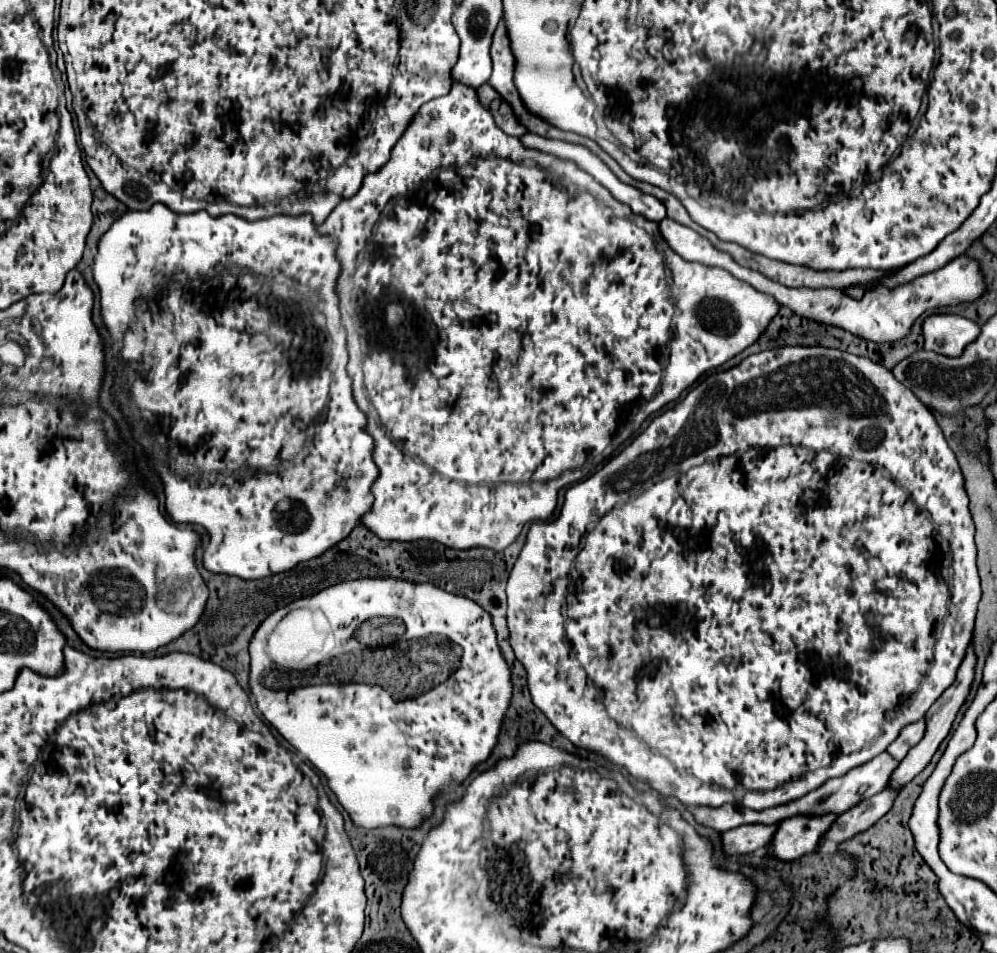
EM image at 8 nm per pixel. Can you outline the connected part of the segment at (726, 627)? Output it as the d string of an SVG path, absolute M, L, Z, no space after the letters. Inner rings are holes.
M778 347L768 349L756 355L746 357L742 363L728 371L712 373L706 379L702 379L682 401L678 401L672 409L664 411L662 415L654 417L654 421L628 445L624 447L616 457L612 457L600 471L596 471L592 477L574 483L564 497L564 507L558 515L558 519L550 523L532 523L526 545L520 551L512 571L510 581L507 581L507 626L510 629L510 645L516 653L516 659L526 667L528 671L528 687L534 705L548 717L548 721L578 749L586 749L594 755L600 755L602 759L610 761L612 765L624 769L630 773L636 781L648 783L648 789L658 791L662 797L678 799L684 807L720 807L724 803L738 803L742 807L762 811L768 807L778 807L790 801L796 801L810 791L820 787L822 773L828 773L826 779L822 779L822 785L828 779L844 777L850 769L856 765L862 765L876 757L878 753L886 751L886 747L898 737L898 733L924 717L924 713L930 709L930 705L952 685L956 679L958 667L966 655L966 649L972 641L972 629L974 629L974 617L980 601L980 577L976 569L976 545L974 545L974 523L968 511L968 495L964 491L964 477L958 467L956 455L948 447L940 425L936 423L932 411L886 367L866 359L858 357L840 349L830 347ZM662 755L670 765L668 769L658 769L654 763L656 757Z

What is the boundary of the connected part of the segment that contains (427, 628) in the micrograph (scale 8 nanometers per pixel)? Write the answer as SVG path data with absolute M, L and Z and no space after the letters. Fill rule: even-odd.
M396 577L346 579L322 589L320 593L294 601L300 601L300 609L314 615L314 621L310 621L310 633L302 635L304 639L300 637L300 661L294 661L294 667L280 667L266 655L266 637L288 613L288 607L286 611L280 607L270 613L250 639L248 687L258 703L258 711L298 753L324 773L328 787L356 827L380 829L394 825L402 829L418 829L434 815L434 799L462 785L470 777L472 769L478 763L484 763L498 745L498 735L512 701L512 671L498 647L490 613L476 601L448 593L432 583L414 583ZM370 617L398 617L406 625L406 641L418 639L416 651L412 649L412 653L406 653L410 659L408 665L404 665L404 673L412 673L408 687L404 679L400 681L400 691L396 691L410 693L404 699L400 697L394 701L394 697L384 697L380 687L344 687L314 679L318 665L352 651L354 631Z

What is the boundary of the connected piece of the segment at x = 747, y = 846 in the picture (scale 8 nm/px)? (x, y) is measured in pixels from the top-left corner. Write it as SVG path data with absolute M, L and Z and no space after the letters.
M742 825L722 835L722 853L724 855L746 855L752 853L772 839L776 831L774 825Z

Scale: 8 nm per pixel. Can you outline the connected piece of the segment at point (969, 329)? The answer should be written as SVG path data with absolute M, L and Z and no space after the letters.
M934 313L924 319L922 333L926 351L958 357L964 351L964 345L972 343L972 339L980 335L980 327L960 315Z

